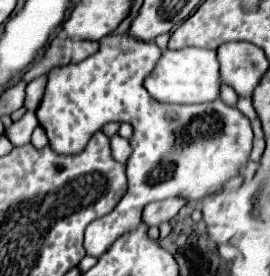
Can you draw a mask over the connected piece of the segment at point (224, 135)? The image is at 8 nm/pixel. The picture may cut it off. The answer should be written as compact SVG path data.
M128 32L110 34L100 40L100 50L90 58L54 68L46 76L48 82L36 116L54 152L76 154L76 130L82 128L82 120L84 124L130 122L134 126L134 152L126 162L128 192L114 212L94 220L86 228L84 248L88 256L100 258L118 238L134 232L150 202L166 198L202 200L220 192L250 160L252 128L238 108L230 108L222 100L208 104L164 104L148 94L144 80L156 68L160 56L162 50L154 42L134 40Z

